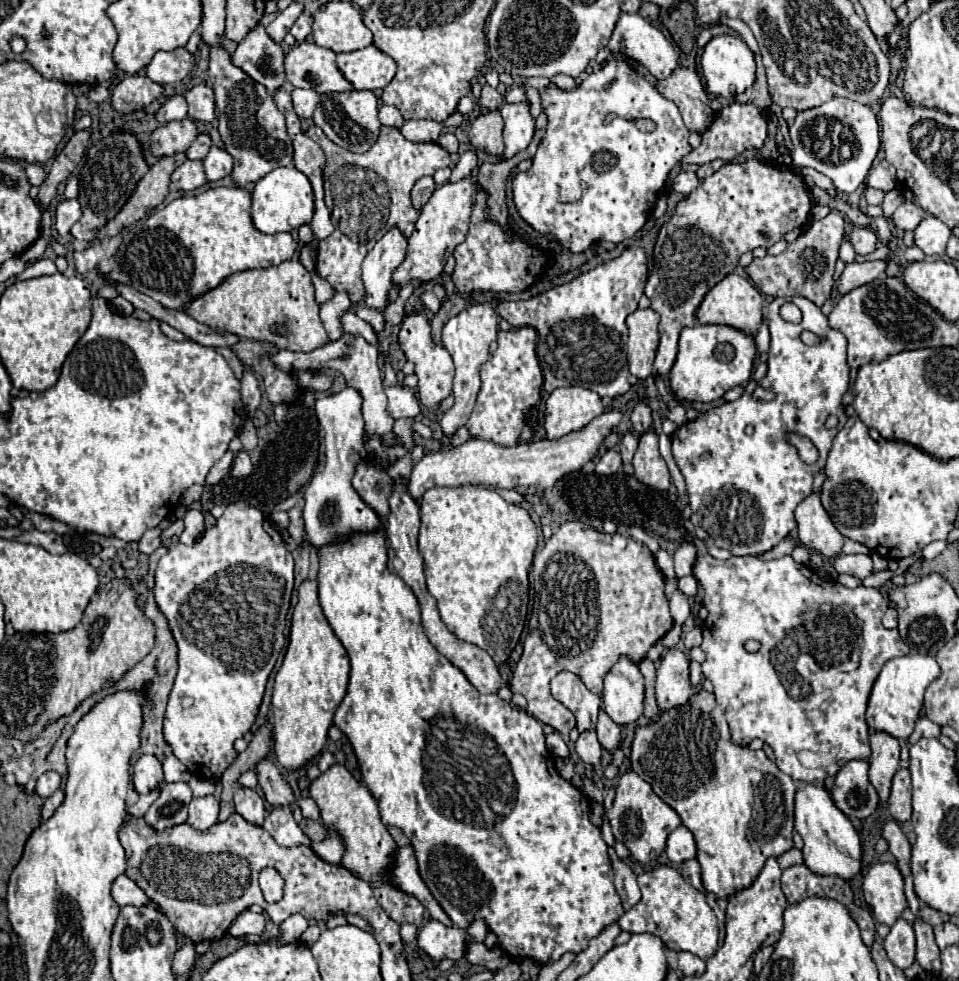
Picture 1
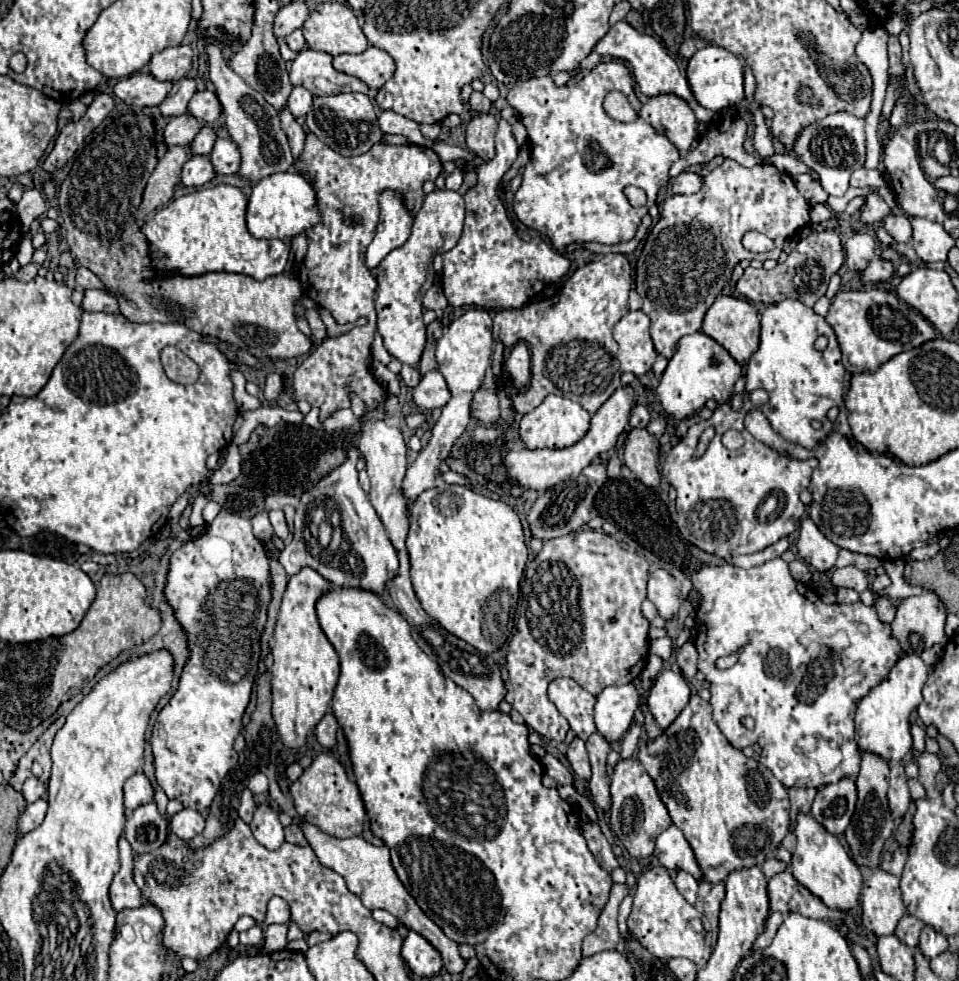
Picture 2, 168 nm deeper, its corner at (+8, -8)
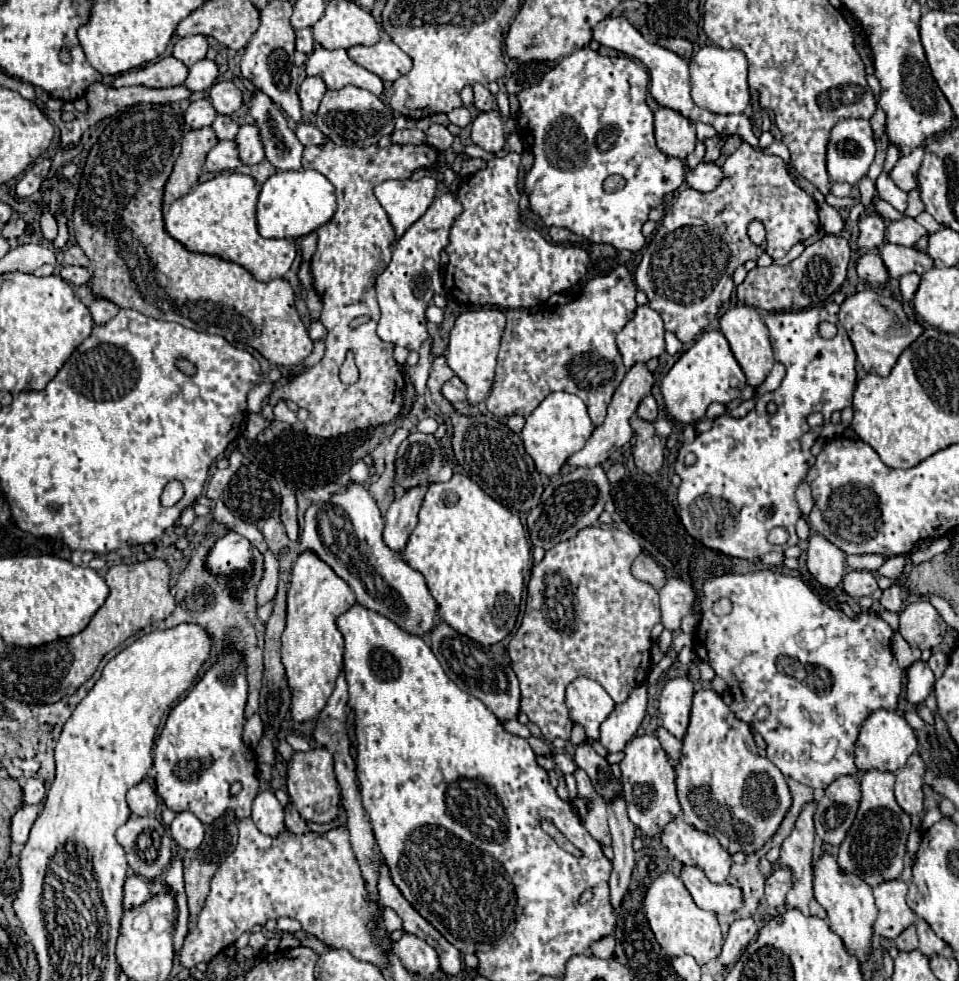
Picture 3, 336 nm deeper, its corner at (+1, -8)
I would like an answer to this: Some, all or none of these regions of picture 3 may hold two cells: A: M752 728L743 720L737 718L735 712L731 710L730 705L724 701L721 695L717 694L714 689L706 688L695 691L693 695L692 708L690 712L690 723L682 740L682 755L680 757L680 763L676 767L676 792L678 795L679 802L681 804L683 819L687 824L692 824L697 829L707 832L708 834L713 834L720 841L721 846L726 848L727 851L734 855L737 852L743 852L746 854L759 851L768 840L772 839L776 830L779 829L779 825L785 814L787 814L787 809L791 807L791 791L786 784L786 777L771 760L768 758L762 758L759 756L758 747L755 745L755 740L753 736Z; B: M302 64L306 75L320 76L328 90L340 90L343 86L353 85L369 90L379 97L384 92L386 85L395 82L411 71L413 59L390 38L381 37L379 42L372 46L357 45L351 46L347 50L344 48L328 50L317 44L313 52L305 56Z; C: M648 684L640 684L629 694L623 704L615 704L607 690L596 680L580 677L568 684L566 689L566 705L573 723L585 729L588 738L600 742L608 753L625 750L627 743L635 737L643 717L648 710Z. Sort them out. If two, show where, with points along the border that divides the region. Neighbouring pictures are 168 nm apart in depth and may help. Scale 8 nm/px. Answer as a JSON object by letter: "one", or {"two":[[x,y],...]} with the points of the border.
{"A":"one","B":{"two":[[347,50],[347,54],[356,63],[373,71],[385,85]]},"C":{"two":[[616,705],[600,724],[598,740]]}}

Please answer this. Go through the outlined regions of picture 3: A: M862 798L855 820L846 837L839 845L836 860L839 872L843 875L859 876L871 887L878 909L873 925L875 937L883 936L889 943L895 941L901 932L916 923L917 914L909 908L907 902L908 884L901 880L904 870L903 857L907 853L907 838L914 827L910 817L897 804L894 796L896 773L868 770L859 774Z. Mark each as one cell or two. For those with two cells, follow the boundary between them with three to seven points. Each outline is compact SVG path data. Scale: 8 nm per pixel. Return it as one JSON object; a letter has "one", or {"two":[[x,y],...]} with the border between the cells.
{"A":{"two":[[900,877],[878,883],[872,889]]}}

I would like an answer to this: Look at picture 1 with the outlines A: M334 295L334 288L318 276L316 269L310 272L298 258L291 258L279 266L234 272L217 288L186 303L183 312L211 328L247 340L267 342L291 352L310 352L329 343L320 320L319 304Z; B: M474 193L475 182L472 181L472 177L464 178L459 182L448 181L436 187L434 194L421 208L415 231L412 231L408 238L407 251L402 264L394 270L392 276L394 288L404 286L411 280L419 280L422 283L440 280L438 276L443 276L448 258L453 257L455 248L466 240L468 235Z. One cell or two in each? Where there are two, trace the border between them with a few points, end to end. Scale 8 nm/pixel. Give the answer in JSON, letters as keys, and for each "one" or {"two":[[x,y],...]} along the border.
{"A":{"two":[[311,272],[314,298],[318,305]]},"B":"one"}

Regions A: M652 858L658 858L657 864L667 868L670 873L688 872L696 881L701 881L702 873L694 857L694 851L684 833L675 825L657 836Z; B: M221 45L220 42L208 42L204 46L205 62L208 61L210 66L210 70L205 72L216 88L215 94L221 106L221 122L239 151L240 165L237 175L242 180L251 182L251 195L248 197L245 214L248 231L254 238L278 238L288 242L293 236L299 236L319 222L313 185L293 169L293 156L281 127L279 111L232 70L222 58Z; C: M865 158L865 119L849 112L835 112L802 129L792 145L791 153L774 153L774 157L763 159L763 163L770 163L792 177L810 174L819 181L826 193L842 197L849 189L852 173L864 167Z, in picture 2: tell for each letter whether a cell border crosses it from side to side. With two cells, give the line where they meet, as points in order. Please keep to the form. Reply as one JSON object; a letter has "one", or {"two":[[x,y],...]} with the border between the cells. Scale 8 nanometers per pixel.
{"A":"one","B":{"two":[[292,169],[272,173],[251,185]]},"C":{"two":[[791,152],[802,164],[812,170],[819,180]]}}

